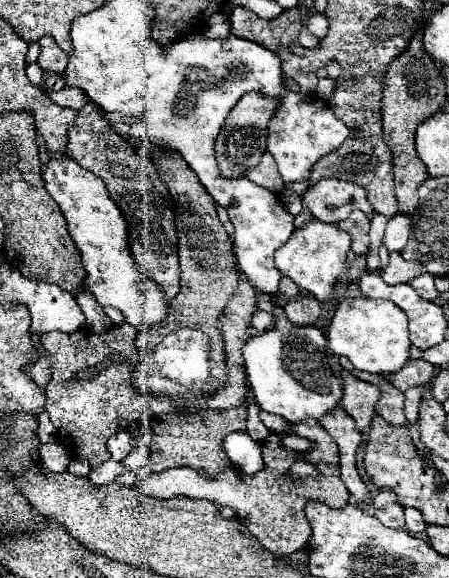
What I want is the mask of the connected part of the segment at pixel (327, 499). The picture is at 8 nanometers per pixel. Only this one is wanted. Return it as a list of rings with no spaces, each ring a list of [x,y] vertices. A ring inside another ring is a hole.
[[[304,419],[294,427],[294,433],[300,437],[306,437],[312,441],[312,449],[306,453],[308,461],[312,461],[316,467],[320,467],[322,475],[318,479],[300,479],[294,481],[288,471],[294,461],[294,451],[288,451],[282,447],[282,437],[286,433],[272,431],[270,437],[262,443],[262,457],[264,457],[264,469],[256,475],[246,475],[244,471],[232,467],[232,471],[224,471],[216,479],[206,479],[198,471],[190,467],[180,469],[168,469],[164,473],[150,475],[148,479],[140,481],[142,493],[152,495],[156,499],[168,499],[168,497],[192,497],[192,499],[206,499],[212,501],[216,507],[228,505],[234,507],[240,521],[248,527],[248,531],[268,549],[276,555],[276,551],[302,551],[312,539],[312,529],[308,527],[308,519],[304,515],[304,507],[310,501],[322,501],[328,507],[346,507],[348,505],[348,489],[344,487],[340,479],[340,457],[338,447],[332,441],[332,437],[322,429],[322,425],[314,419]]]

